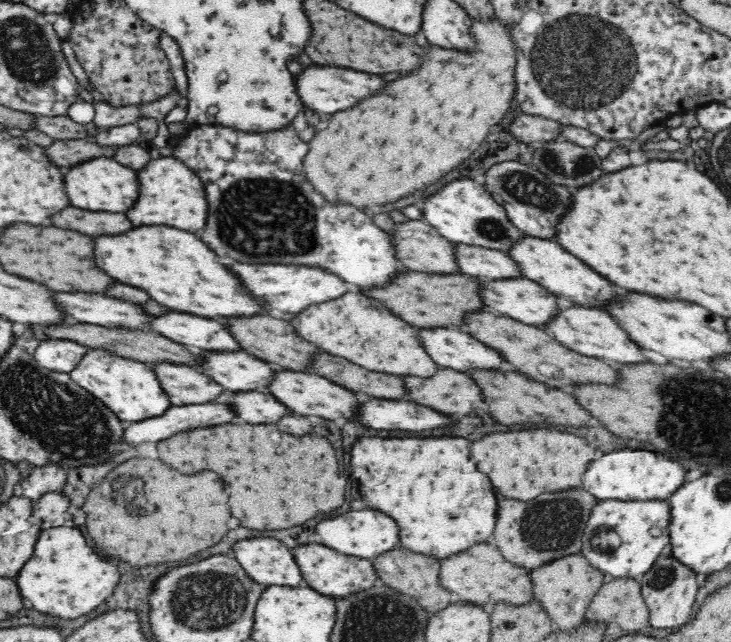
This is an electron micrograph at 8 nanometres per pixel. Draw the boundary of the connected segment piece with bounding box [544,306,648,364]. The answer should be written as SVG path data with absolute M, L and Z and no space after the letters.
M572 306L572 308L566 308L564 312L560 312L546 326L550 326L550 328L544 328L546 332L558 336L558 340L564 340L564 344L568 344L568 348L572 348L580 354L596 356L596 358L604 358L604 360L612 360L612 362L618 360L620 364L648 362L642 348L636 342L632 342L630 334L620 324L616 324L616 320L606 310L590 310L590 308Z

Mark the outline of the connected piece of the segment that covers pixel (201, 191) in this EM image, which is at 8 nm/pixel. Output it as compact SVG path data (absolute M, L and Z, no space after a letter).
M174 156L159 157L152 160L146 170L140 172L140 180L144 180L144 196L140 204L128 212L136 226L158 226L158 224L172 224L176 228L186 228L188 232L198 232L206 228L208 222L208 197L206 185L198 173L188 167L184 161Z

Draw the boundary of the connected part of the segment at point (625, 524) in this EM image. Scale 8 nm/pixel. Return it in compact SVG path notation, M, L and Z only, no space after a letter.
M596 500L584 526L582 556L602 574L612 578L636 578L648 572L658 552L668 544L668 504L660 500L620 502Z

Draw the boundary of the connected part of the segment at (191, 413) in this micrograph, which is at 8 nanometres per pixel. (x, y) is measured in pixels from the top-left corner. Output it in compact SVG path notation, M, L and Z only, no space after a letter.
M226 402L171 405L160 416L131 423L126 431L128 436L124 434L124 438L132 440L132 444L138 444L142 440L158 442L158 440L162 440L174 432L180 432L184 428L232 422L232 420L236 420L236 416L238 416L238 412Z

